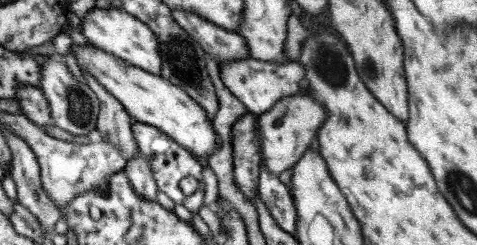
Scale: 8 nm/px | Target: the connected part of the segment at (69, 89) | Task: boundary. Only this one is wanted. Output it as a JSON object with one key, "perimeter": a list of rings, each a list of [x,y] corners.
{"perimeter":[[[42,56],[42,67],[41,90],[50,102],[55,125],[72,135],[94,138],[94,133],[98,132],[98,117],[101,112],[100,98],[96,92],[87,86],[87,83],[77,81],[65,63],[55,61],[49,56]]]}

